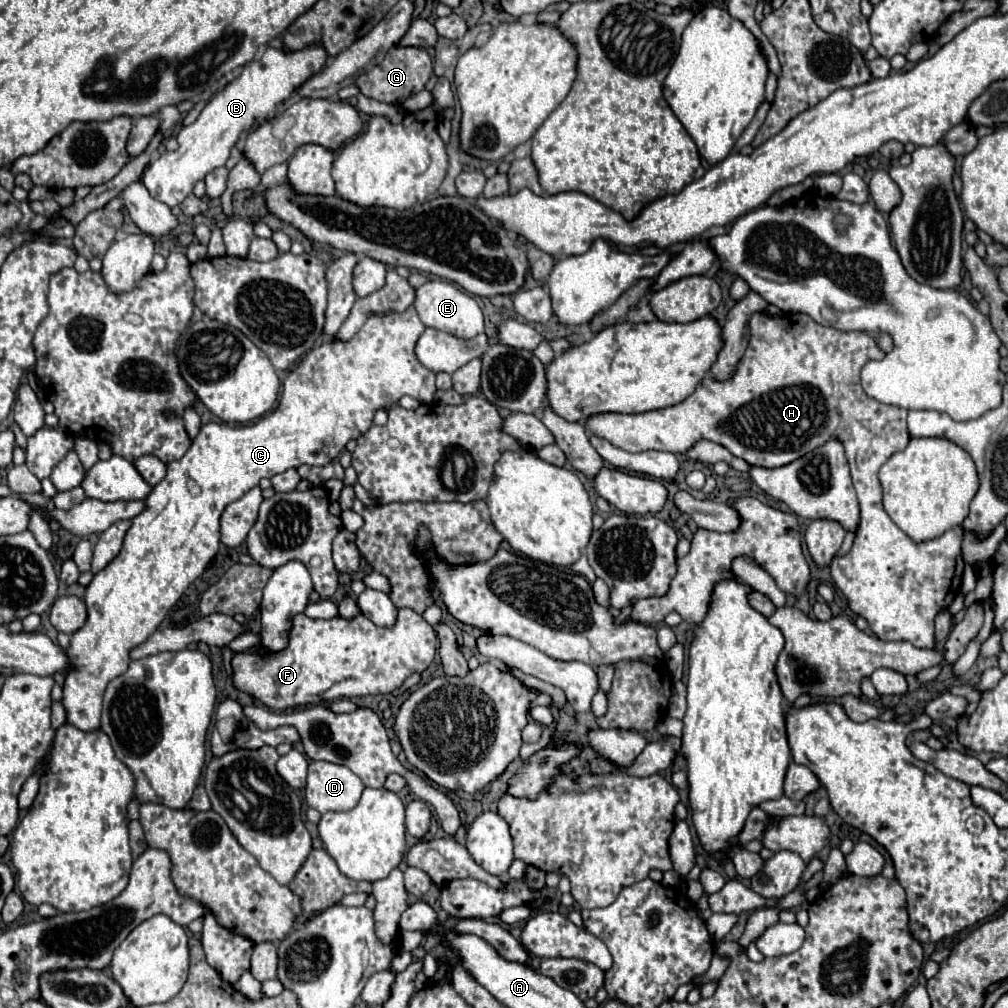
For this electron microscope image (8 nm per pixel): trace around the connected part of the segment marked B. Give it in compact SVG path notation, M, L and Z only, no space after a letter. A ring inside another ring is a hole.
M322 44L304 46L302 50L284 50L268 46L258 60L252 60L244 66L242 74L234 78L224 90L216 92L194 124L182 128L176 134L178 150L164 152L158 156L142 174L142 184L152 198L172 206L182 204L182 200L192 192L198 180L204 180L214 168L220 168L230 158L230 150L248 132L254 124L262 124L268 118L274 118L278 108L294 96L298 86L308 78L318 74L326 66L328 54Z

